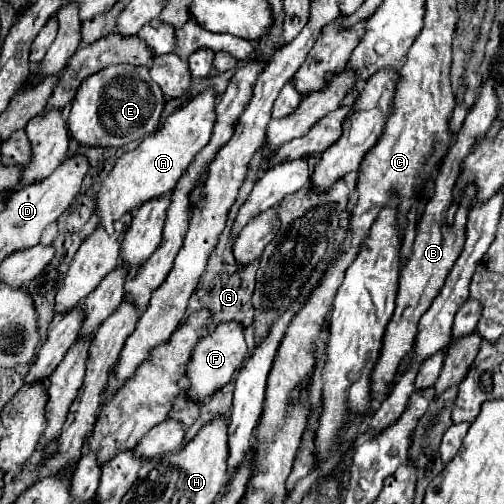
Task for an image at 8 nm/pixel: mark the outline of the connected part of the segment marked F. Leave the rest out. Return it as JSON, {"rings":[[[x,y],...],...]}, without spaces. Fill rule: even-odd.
{"rings":[[[220,323],[220,327],[216,327],[212,333],[204,335],[198,341],[198,347],[194,347],[190,367],[186,367],[186,377],[190,381],[190,387],[188,387],[190,399],[204,401],[206,397],[210,397],[218,389],[222,389],[232,379],[232,373],[236,369],[240,369],[240,365],[248,359],[248,355],[250,355],[250,351],[244,341],[244,329],[242,329],[242,325],[238,327],[238,323]]]}

